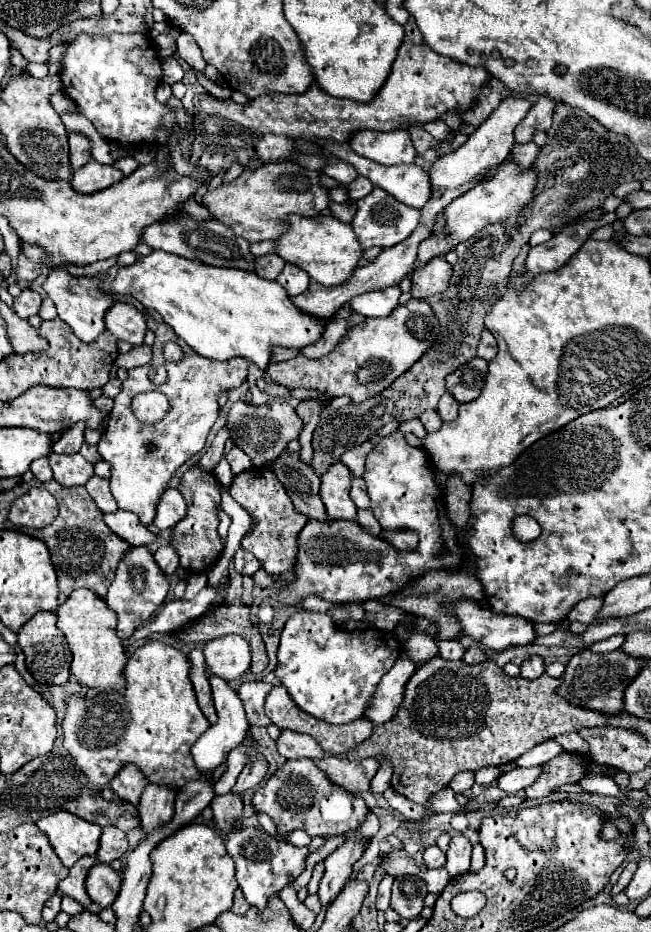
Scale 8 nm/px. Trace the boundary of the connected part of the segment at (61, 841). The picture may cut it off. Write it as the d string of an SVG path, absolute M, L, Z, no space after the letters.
M57 811L55 815L43 817L37 825L43 833L47 833L55 853L67 869L71 869L77 859L85 855L95 857L99 851L101 827L83 821L69 811Z

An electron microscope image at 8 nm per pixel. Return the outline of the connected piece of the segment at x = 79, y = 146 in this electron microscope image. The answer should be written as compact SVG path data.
M69 133L71 149L71 169L83 167L91 159L91 141L81 133Z

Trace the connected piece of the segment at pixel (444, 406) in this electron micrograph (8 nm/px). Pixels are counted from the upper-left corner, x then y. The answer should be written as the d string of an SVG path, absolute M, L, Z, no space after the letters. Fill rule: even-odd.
M445 393L441 399L439 399L439 407L437 407L437 413L443 421L453 421L457 417L457 409L459 409L459 403L451 397L451 393Z

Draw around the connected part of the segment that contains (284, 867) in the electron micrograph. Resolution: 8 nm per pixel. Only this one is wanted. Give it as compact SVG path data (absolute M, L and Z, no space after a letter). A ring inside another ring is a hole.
M257 827L237 829L229 837L225 837L225 847L231 859L235 861L237 881L247 903L255 907L259 913L265 911L271 897L279 895L287 885L293 885L307 867L307 847L295 847L283 841L275 841L267 831Z

